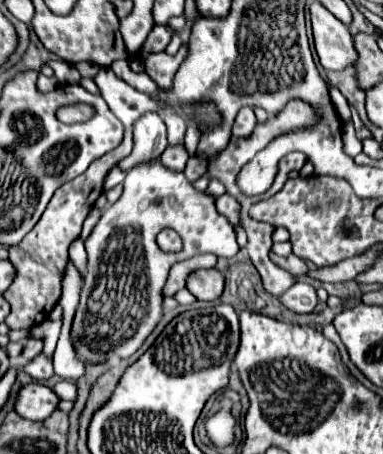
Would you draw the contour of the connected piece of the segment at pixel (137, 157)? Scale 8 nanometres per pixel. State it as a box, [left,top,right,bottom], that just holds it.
[117,115,167,173]

